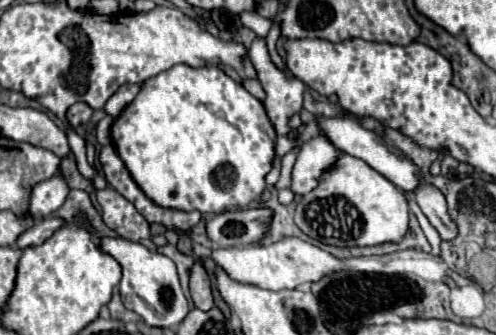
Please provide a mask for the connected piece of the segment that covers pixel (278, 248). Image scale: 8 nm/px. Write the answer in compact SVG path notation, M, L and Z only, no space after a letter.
M284 238L276 244L268 246L246 246L246 248L214 248L210 256L216 266L220 266L232 280L242 284L254 284L266 290L282 290L296 288L300 284L310 284L320 280L326 274L336 270L344 270L340 258L300 240L300 238Z

